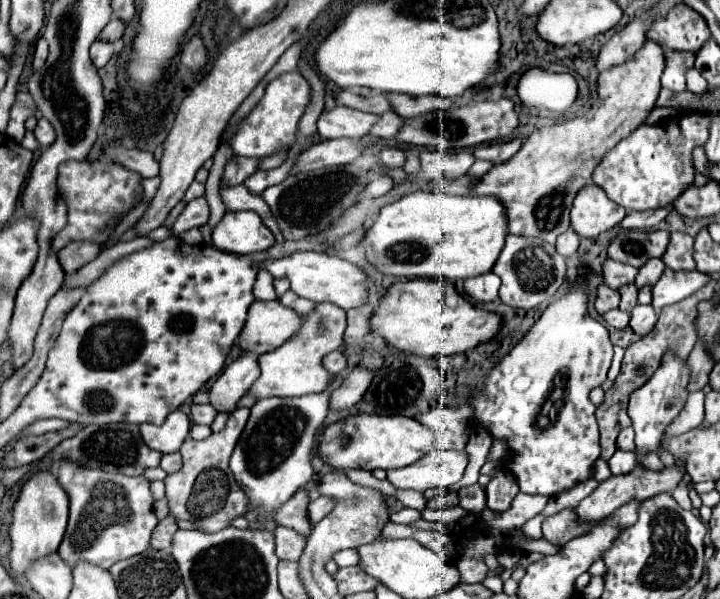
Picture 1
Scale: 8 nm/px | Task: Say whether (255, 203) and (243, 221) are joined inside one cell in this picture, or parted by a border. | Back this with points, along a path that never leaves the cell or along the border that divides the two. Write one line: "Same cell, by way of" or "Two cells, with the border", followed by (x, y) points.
Two cells, with the border (227, 211), (255, 212), (261, 218), (261, 221), (263, 221), (263, 223), (273, 232), (276, 242)

